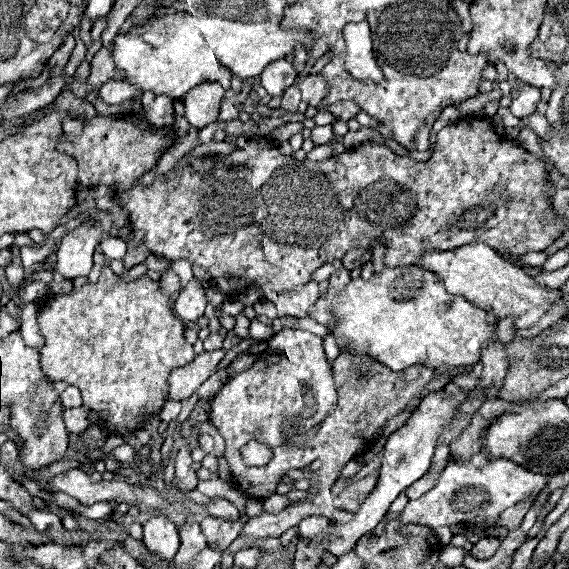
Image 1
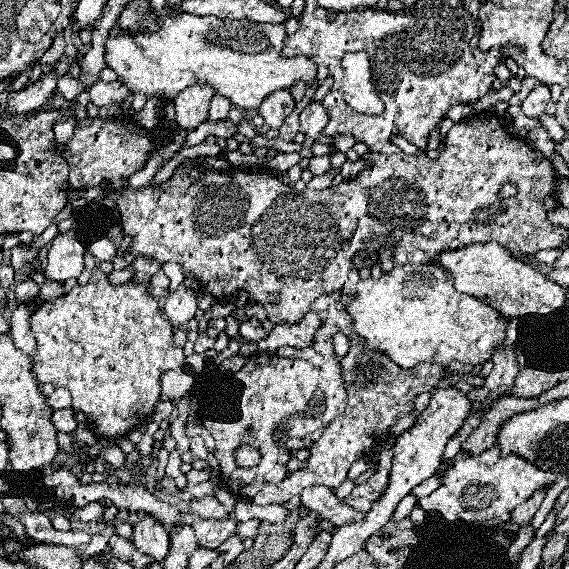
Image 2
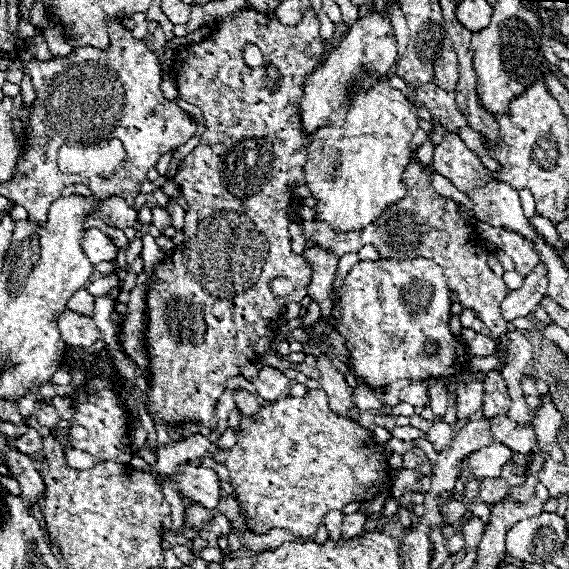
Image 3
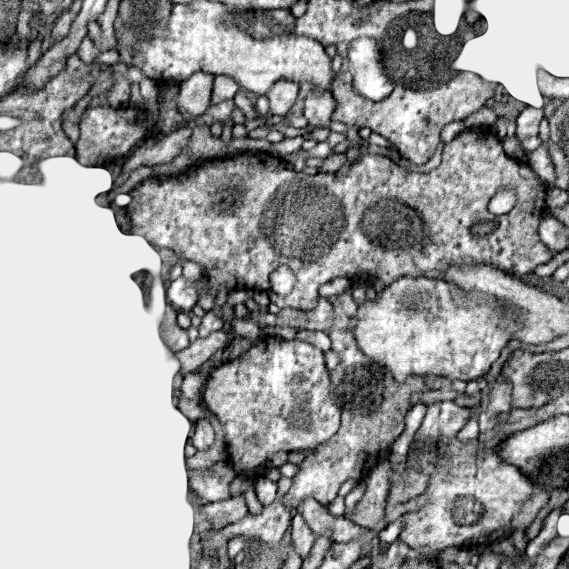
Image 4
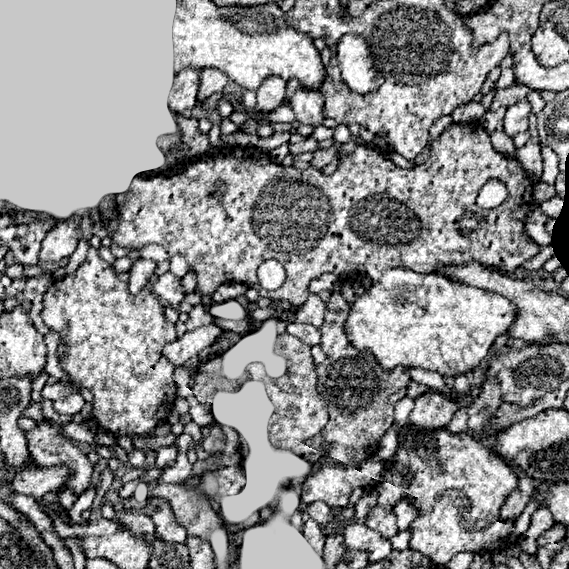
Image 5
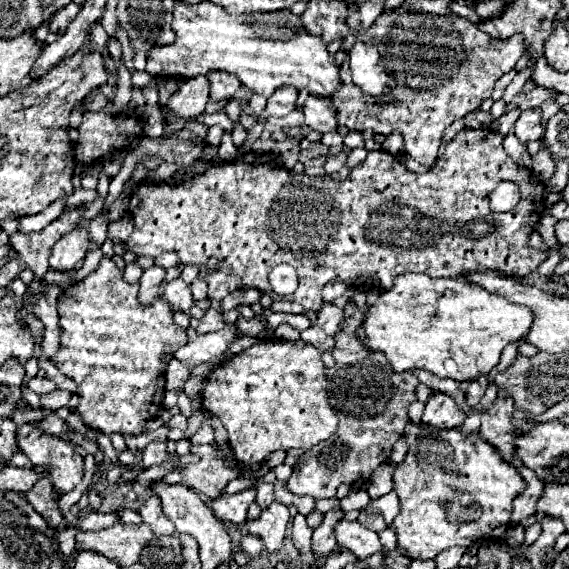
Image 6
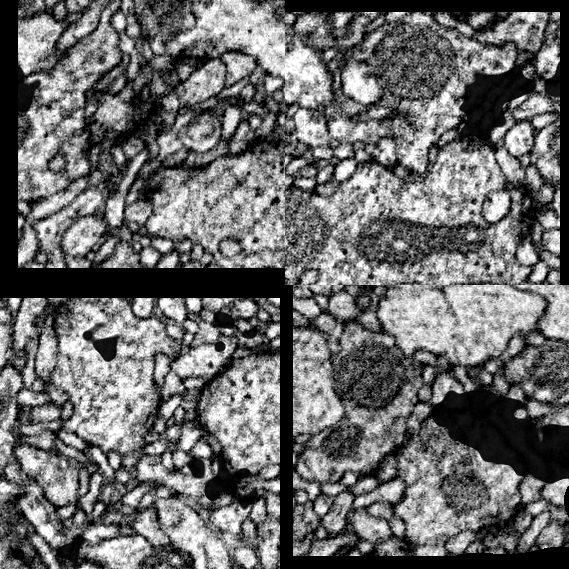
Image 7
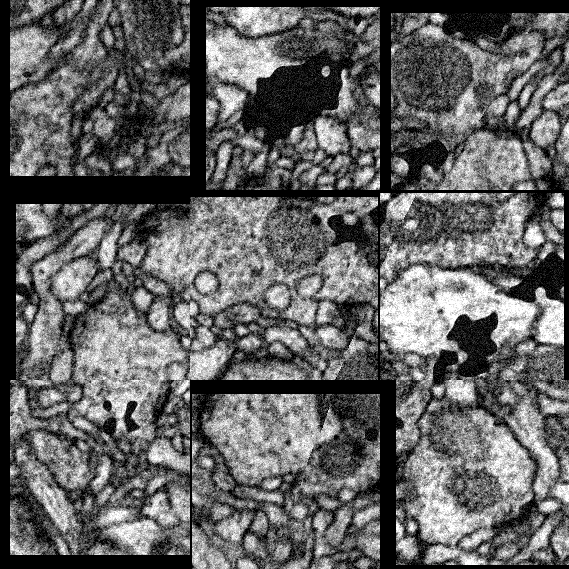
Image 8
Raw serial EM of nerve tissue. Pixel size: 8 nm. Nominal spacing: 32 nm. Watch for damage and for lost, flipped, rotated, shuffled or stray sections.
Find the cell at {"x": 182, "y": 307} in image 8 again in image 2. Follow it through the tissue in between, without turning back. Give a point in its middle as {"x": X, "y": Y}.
{"x": 180, "y": 307}

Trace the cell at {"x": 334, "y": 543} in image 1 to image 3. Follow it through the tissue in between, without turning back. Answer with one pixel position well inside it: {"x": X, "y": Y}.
{"x": 521, "y": 303}

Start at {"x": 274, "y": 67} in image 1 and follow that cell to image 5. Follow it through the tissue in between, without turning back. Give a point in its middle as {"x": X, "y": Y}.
{"x": 272, "y": 92}

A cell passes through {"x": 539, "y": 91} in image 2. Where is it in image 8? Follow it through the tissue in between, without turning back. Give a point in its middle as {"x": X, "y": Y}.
{"x": 545, "y": 132}

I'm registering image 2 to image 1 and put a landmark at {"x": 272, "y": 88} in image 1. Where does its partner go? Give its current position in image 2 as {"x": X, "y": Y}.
{"x": 270, "y": 118}

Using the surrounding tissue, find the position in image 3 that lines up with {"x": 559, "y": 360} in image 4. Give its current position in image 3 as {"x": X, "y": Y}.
{"x": 417, "y": 32}

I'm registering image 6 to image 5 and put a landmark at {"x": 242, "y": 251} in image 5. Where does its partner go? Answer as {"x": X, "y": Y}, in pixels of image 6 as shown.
{"x": 254, "y": 256}

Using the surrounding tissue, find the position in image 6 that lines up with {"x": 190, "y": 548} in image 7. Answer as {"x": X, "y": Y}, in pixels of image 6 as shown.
{"x": 195, "y": 535}

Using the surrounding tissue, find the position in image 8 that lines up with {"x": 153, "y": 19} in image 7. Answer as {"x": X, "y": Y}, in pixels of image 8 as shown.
{"x": 141, "y": 34}

